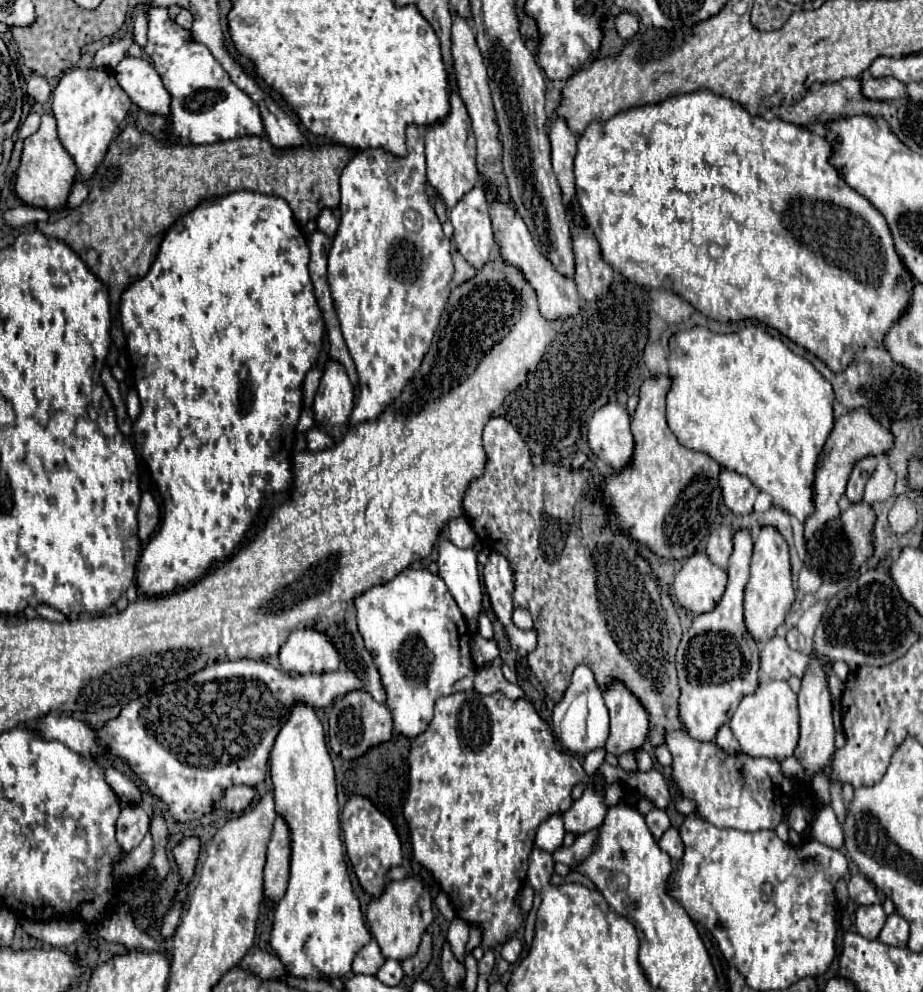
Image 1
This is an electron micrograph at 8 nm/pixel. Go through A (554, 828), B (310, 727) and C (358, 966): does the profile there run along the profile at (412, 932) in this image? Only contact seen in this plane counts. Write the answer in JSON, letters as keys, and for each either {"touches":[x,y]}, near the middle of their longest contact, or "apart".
{"A":"apart","B":{"touches":[367,927]},"C":{"touches":[379,948]}}

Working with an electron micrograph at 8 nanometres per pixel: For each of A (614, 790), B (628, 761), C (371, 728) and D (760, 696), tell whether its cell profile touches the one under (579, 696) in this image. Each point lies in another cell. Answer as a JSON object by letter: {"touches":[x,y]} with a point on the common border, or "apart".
{"A":"apart","B":"apart","C":"apart","D":"apart"}

